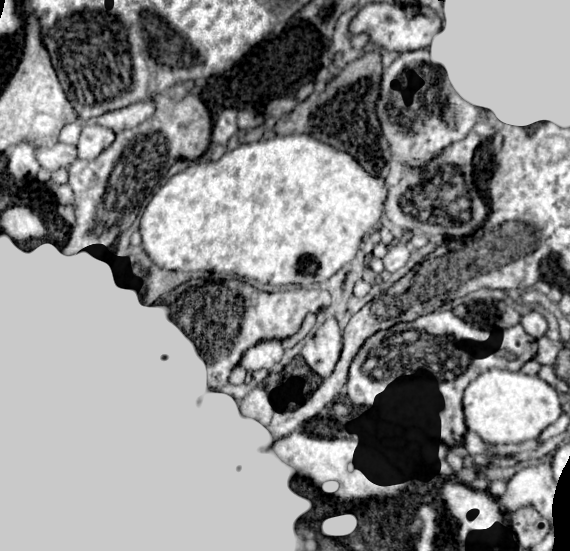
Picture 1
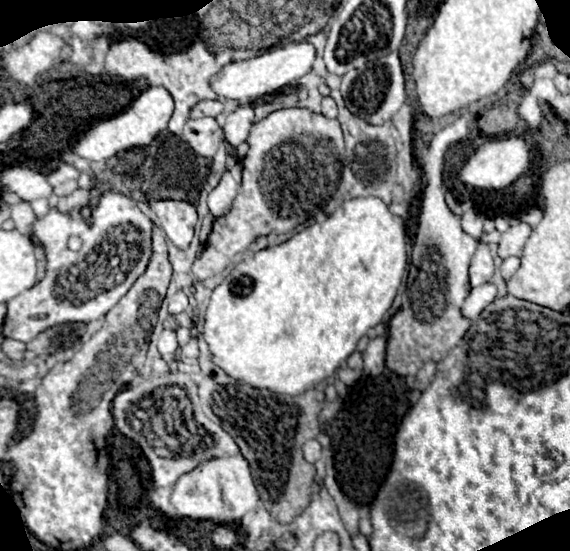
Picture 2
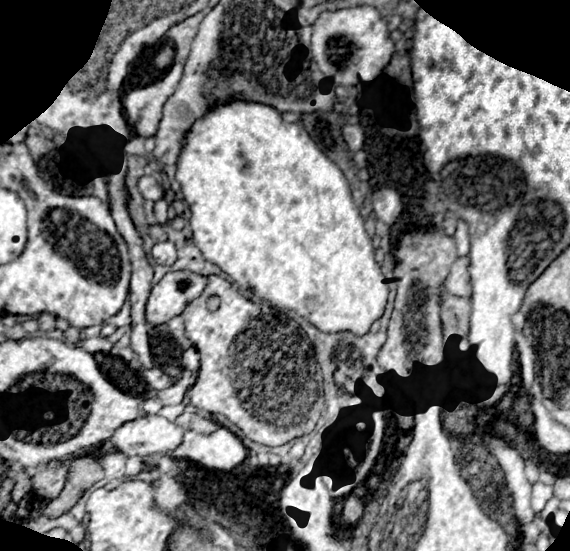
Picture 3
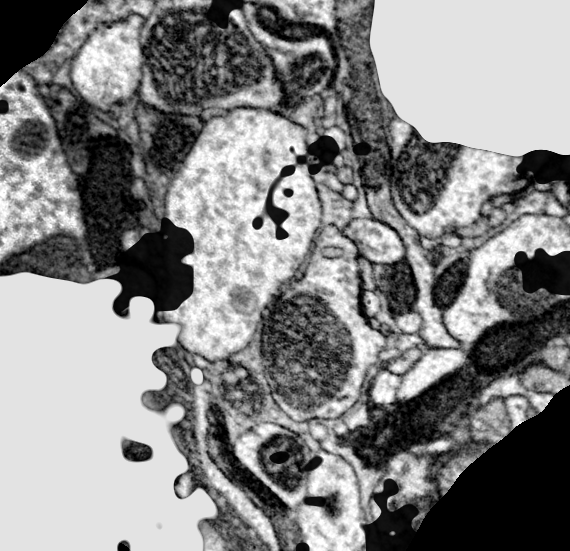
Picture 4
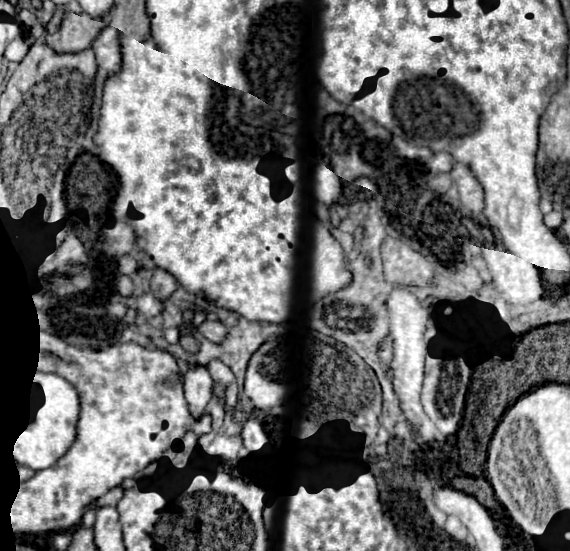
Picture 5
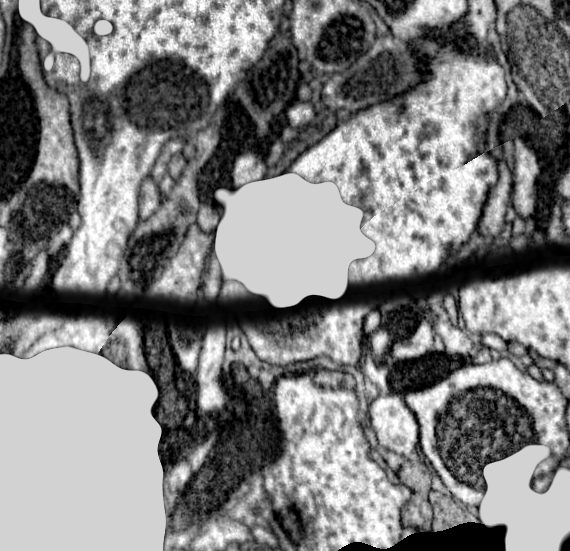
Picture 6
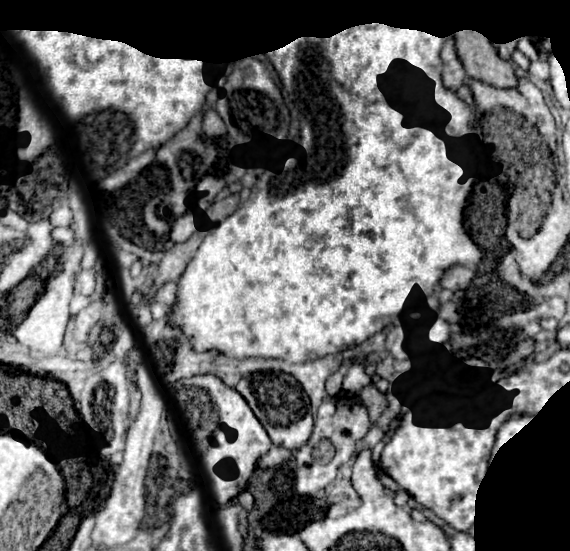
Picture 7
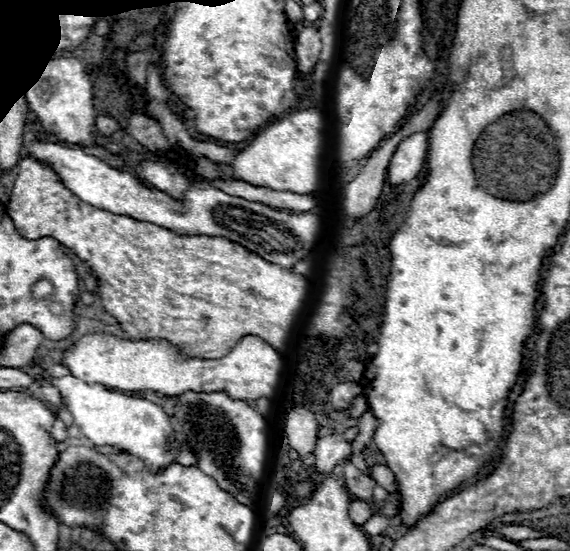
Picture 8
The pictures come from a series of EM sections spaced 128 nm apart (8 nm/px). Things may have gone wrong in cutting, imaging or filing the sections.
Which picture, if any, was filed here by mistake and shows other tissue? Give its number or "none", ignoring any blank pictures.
8

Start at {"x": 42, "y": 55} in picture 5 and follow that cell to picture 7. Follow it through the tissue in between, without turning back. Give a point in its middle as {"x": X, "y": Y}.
{"x": 524, "y": 97}

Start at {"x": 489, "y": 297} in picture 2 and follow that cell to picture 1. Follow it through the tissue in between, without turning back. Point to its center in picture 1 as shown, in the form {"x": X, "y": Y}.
{"x": 117, "y": 121}

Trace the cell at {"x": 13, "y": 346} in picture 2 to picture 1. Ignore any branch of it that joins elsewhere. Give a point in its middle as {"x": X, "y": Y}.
{"x": 535, "y": 325}

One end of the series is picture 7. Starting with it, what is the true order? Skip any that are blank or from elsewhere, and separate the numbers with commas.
7, 5, 6, 3, 4, 1, 2

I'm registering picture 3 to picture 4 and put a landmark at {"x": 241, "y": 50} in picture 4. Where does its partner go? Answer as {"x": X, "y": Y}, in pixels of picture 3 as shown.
{"x": 211, "y": 71}

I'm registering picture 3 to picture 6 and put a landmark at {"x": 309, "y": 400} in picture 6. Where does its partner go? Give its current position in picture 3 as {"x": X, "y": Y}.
{"x": 217, "y": 452}

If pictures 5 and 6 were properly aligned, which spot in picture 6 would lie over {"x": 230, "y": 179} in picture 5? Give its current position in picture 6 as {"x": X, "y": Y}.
{"x": 399, "y": 142}

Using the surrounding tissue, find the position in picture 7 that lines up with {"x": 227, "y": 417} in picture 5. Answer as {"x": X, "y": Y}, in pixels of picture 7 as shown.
{"x": 334, "y": 456}

